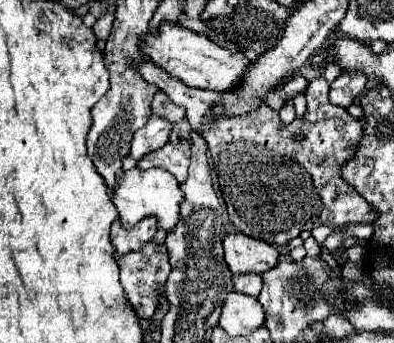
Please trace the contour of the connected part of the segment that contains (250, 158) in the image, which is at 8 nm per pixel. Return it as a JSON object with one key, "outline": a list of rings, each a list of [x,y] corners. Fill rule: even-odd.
{"outline":[[[144,62],[140,74],[164,90],[172,102],[184,106],[192,130],[208,142],[226,212],[242,234],[272,246],[284,246],[302,230],[312,230],[320,224],[346,226],[376,222],[376,208],[352,190],[340,172],[342,164],[354,158],[354,148],[364,136],[362,124],[344,108],[330,104],[330,82],[322,76],[308,86],[308,114],[286,126],[280,122],[278,112],[264,104],[248,114],[208,118],[214,106],[220,104],[220,94],[192,90],[178,78],[168,76],[168,72],[154,62]]]}

